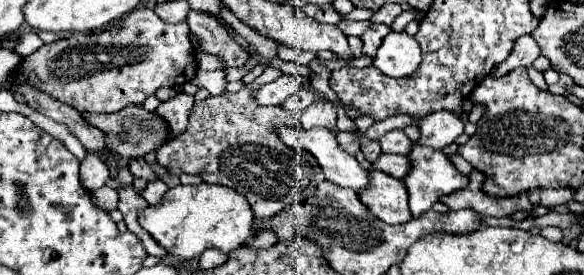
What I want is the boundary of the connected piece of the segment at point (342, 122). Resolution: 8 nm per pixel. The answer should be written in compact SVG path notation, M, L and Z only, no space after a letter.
M334 103L337 109L337 122L336 127L337 129L344 129L344 131L352 131L352 133L358 133L360 135L360 131L356 131L354 129L354 123L348 119L348 113L344 110L344 108L336 103Z

